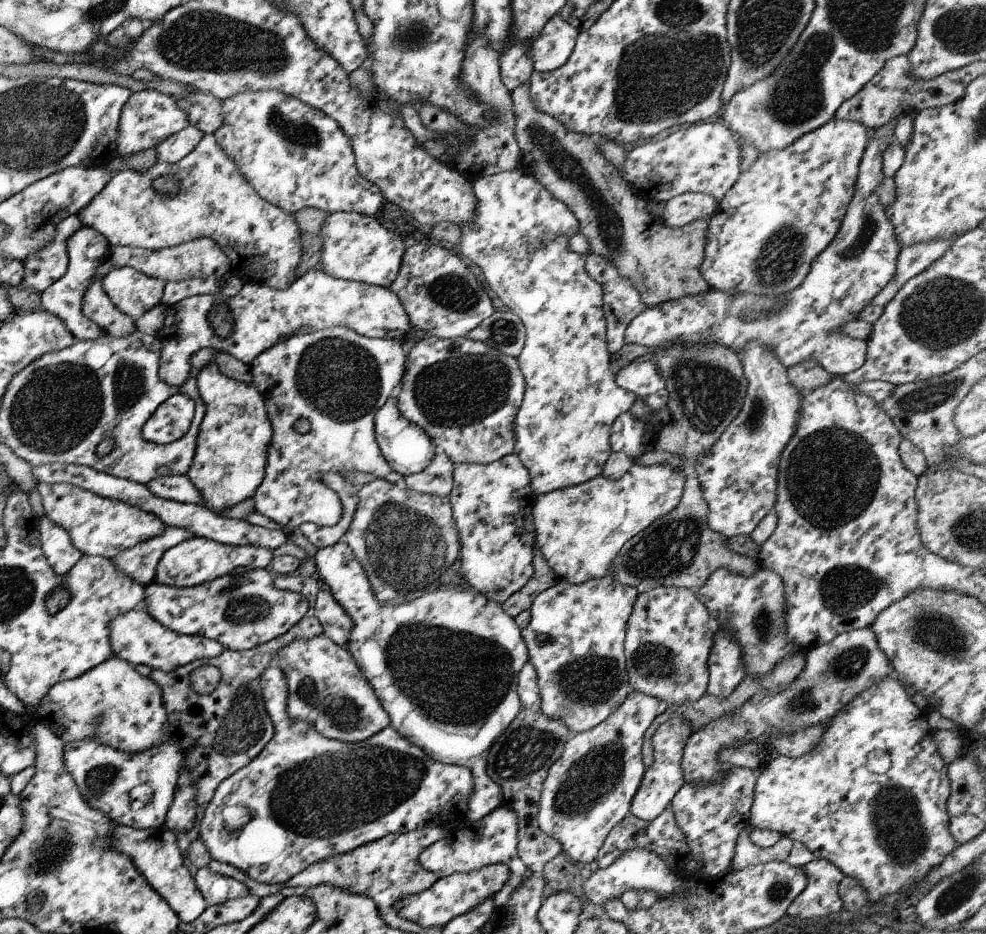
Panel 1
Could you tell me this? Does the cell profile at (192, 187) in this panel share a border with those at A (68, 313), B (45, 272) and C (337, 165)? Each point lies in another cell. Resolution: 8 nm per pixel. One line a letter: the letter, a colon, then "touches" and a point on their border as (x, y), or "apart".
A: touches (96, 230)
B: touches (78, 219)
C: touches (245, 179)

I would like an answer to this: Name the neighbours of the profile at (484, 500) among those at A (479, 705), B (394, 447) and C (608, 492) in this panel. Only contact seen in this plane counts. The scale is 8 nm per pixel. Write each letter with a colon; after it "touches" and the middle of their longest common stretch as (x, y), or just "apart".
A: touches (484, 596)
B: apart
C: touches (532, 520)

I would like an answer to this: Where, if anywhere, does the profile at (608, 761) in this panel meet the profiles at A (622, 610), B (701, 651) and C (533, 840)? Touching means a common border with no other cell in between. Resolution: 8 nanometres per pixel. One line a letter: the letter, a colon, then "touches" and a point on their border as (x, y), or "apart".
A: touches (603, 719)
B: touches (648, 694)
C: touches (539, 796)

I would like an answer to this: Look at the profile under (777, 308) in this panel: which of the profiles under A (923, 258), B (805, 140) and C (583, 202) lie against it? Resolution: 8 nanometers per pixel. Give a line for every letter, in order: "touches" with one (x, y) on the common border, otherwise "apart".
A: touches (891, 276)
B: touches (817, 254)
C: touches (677, 298)

